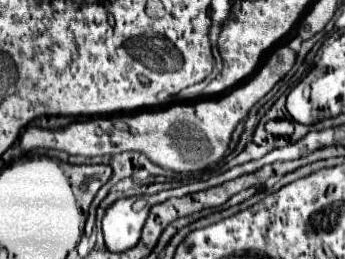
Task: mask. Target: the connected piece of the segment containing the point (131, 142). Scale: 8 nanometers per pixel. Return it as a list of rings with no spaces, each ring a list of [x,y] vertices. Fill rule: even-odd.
[[[279,49],[281,53],[271,53],[261,69],[231,89],[229,93],[213,99],[203,99],[195,103],[175,103],[165,109],[155,111],[137,111],[137,113],[121,113],[111,117],[93,117],[87,121],[71,123],[59,131],[47,131],[39,127],[27,127],[21,135],[23,153],[31,149],[59,149],[69,155],[81,157],[97,157],[97,155],[113,155],[125,151],[139,151],[149,157],[155,165],[171,169],[175,173],[194,173],[204,171],[220,162],[225,156],[233,129],[241,119],[247,117],[251,107],[263,99],[293,67],[295,51]]]

